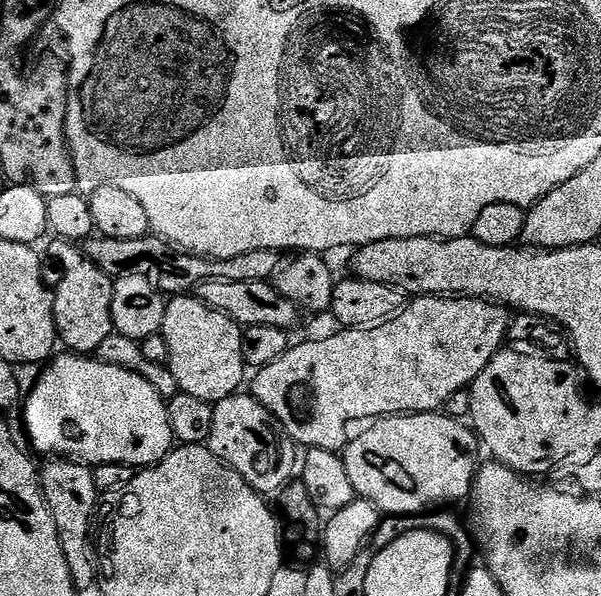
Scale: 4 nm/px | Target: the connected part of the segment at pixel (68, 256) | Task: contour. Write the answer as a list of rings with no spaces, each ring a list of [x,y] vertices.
[[[50,241],[49,254],[61,265],[61,279],[53,290],[53,315],[57,337],[66,351],[86,356],[96,355],[99,344],[115,331],[111,316],[114,279],[89,259],[84,249],[72,242]]]

